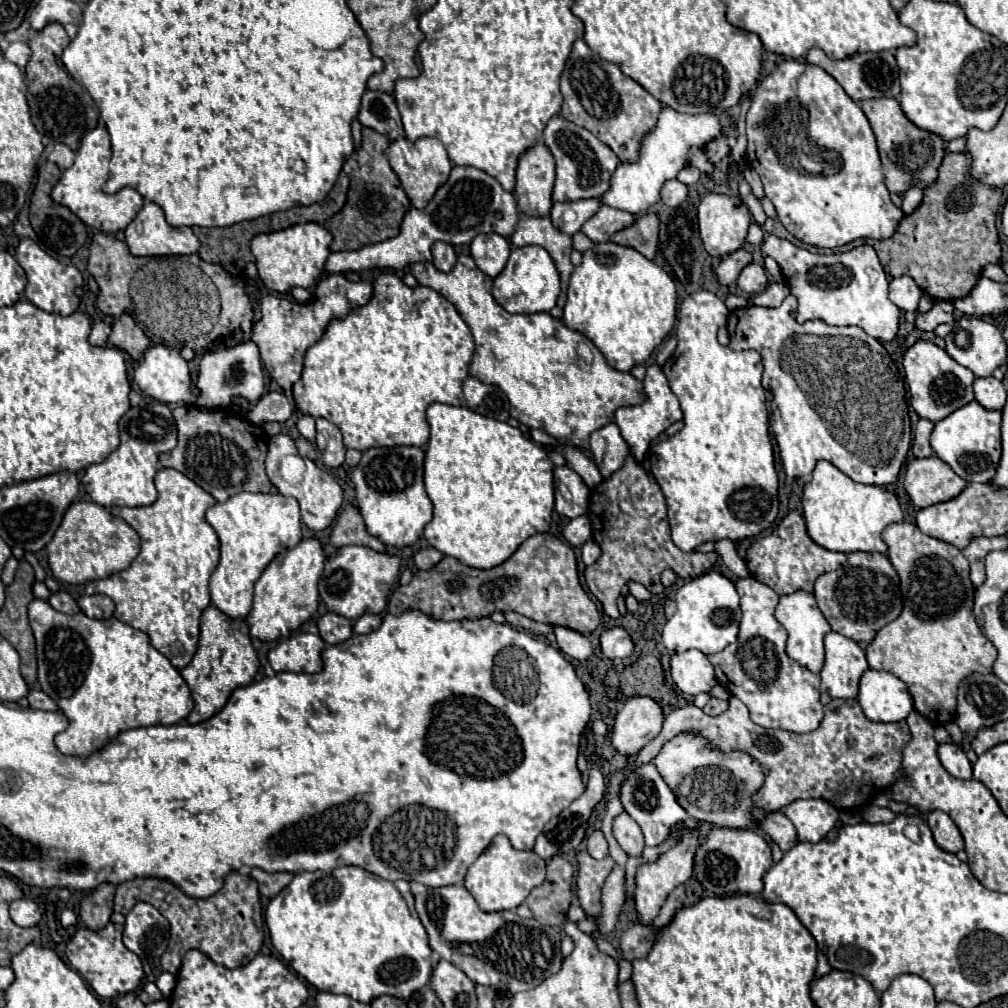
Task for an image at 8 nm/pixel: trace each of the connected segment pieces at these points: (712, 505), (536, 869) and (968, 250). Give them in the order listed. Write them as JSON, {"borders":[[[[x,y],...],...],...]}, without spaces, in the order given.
{"borders":[[[[698,291],[692,293],[688,299],[684,299],[684,303],[680,305],[680,313],[678,313],[678,325],[676,325],[676,337],[678,337],[678,347],[674,351],[674,355],[664,363],[664,375],[670,383],[670,389],[674,391],[674,395],[680,399],[682,411],[684,411],[684,427],[680,433],[668,437],[668,441],[660,441],[654,443],[648,451],[648,461],[650,461],[650,469],[654,473],[654,479],[658,481],[658,485],[662,487],[662,493],[666,497],[666,505],[668,505],[668,519],[670,519],[670,529],[672,529],[672,541],[676,543],[676,547],[680,547],[682,551],[692,551],[694,547],[698,547],[704,541],[720,541],[720,539],[730,539],[730,541],[744,541],[744,539],[752,539],[760,533],[764,533],[766,529],[770,529],[774,525],[774,521],[778,519],[778,475],[774,469],[774,451],[772,451],[772,441],[770,441],[770,433],[768,433],[768,409],[766,409],[766,393],[762,389],[762,357],[756,351],[748,351],[748,353],[736,353],[730,347],[724,347],[716,341],[716,331],[720,325],[726,325],[728,321],[728,309],[726,305],[708,291]]],[[[496,835],[492,843],[482,851],[482,855],[470,865],[464,887],[472,893],[476,903],[482,911],[494,913],[494,911],[514,911],[528,893],[542,885],[546,877],[546,863],[540,859],[534,851],[518,851],[510,845],[506,835]]],[[[948,153],[940,167],[936,181],[924,189],[924,199],[920,207],[904,215],[896,233],[888,239],[857,239],[836,249],[810,247],[790,235],[778,219],[766,219],[764,231],[788,239],[790,243],[808,249],[812,253],[831,254],[850,251],[860,245],[872,245],[878,253],[878,259],[884,271],[890,277],[908,275],[916,281],[916,285],[930,297],[940,301],[962,299],[972,291],[978,281],[978,275],[984,265],[1000,263],[1000,241],[996,231],[996,213],[1000,207],[1000,189],[992,189],[982,185],[980,181],[972,181],[968,177],[970,157],[966,153]]]]}

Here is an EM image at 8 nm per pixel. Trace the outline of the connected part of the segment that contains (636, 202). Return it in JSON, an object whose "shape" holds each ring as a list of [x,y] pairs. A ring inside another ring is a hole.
{"shape":[[[664,107],[658,115],[656,127],[644,135],[640,155],[636,161],[620,161],[616,171],[612,173],[610,189],[600,195],[600,205],[610,205],[616,209],[624,209],[632,215],[640,215],[648,211],[654,203],[660,201],[660,187],[664,181],[676,179],[678,171],[688,165],[688,151],[690,147],[704,149],[714,137],[720,135],[720,119],[714,113],[700,113],[700,115],[688,115],[678,113],[672,107]]]}

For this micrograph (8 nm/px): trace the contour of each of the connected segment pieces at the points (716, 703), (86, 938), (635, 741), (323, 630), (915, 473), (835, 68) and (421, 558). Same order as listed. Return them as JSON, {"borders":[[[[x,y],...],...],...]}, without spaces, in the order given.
{"borders":[[[[710,699],[710,703],[702,709],[706,715],[722,715],[728,709],[728,701],[722,699]]],[[[108,923],[102,931],[90,931],[90,929],[78,929],[76,935],[70,939],[66,947],[66,957],[70,965],[86,979],[86,983],[106,999],[114,999],[120,995],[126,995],[134,991],[142,979],[142,963],[136,953],[124,947],[122,943],[122,925]]],[[[632,697],[614,719],[610,743],[620,755],[632,757],[660,733],[662,721],[662,707],[654,699]]],[[[326,613],[318,621],[318,631],[328,645],[336,645],[352,637],[352,621],[336,613]]],[[[936,455],[908,463],[904,479],[904,489],[918,509],[958,497],[966,485],[968,483]]],[[[814,47],[814,49],[808,51],[806,61],[812,63],[812,65],[818,65],[826,73],[830,73],[856,103],[860,103],[864,99],[874,99],[874,97],[896,97],[900,93],[898,65],[896,65],[896,59],[894,59],[892,51],[860,53],[860,55],[842,59],[842,61],[834,61],[834,59],[828,59],[824,51],[820,51],[818,47]]],[[[430,547],[430,549],[418,551],[416,557],[414,557],[414,561],[416,561],[416,567],[418,567],[418,569],[428,571],[428,569],[432,569],[442,557],[444,557],[444,555],[442,555],[438,549],[432,549],[432,547]]]]}

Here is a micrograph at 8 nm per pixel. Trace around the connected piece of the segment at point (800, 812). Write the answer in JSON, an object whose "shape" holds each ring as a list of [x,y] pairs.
{"shape":[[[826,799],[792,801],[782,811],[794,823],[800,841],[810,843],[822,841],[828,835],[828,831],[832,831],[838,825],[838,813],[840,813]]]}

